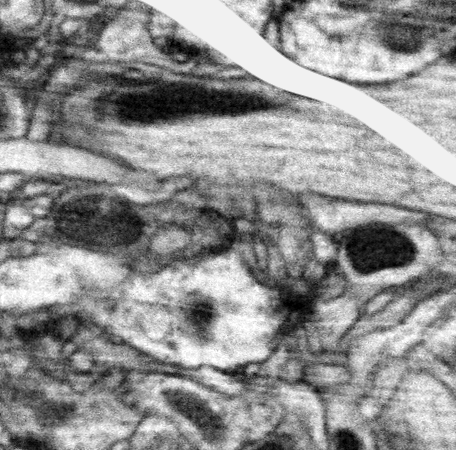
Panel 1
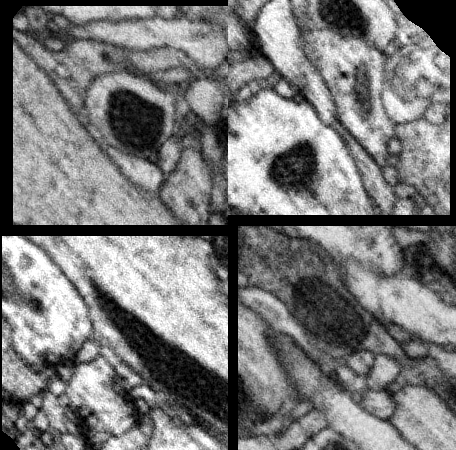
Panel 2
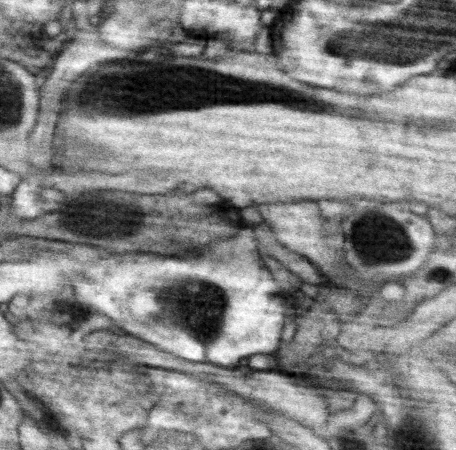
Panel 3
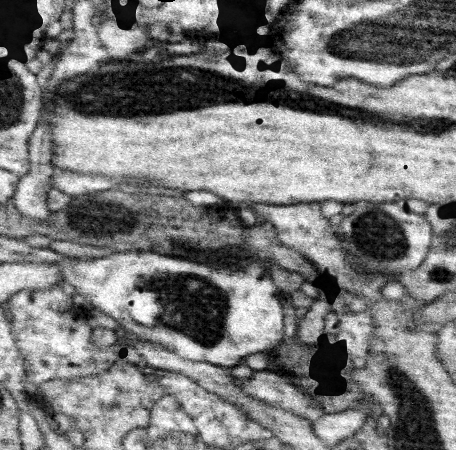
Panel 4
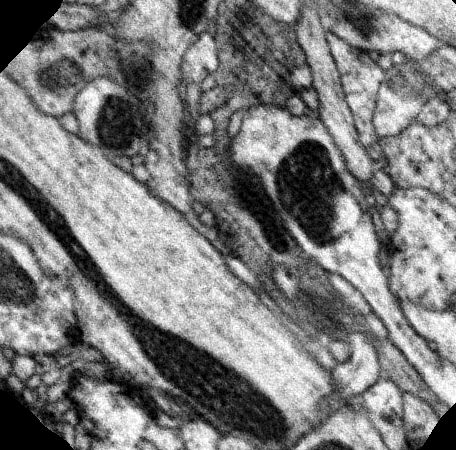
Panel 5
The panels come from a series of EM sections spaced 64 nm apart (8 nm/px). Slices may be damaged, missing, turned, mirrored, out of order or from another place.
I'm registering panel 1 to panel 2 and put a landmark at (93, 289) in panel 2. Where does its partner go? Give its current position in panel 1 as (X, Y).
(294, 106)

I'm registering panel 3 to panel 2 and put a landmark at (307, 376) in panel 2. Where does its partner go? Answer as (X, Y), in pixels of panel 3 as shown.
(78, 153)

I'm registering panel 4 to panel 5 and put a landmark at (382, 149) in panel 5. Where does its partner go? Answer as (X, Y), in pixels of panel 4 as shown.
(157, 381)

